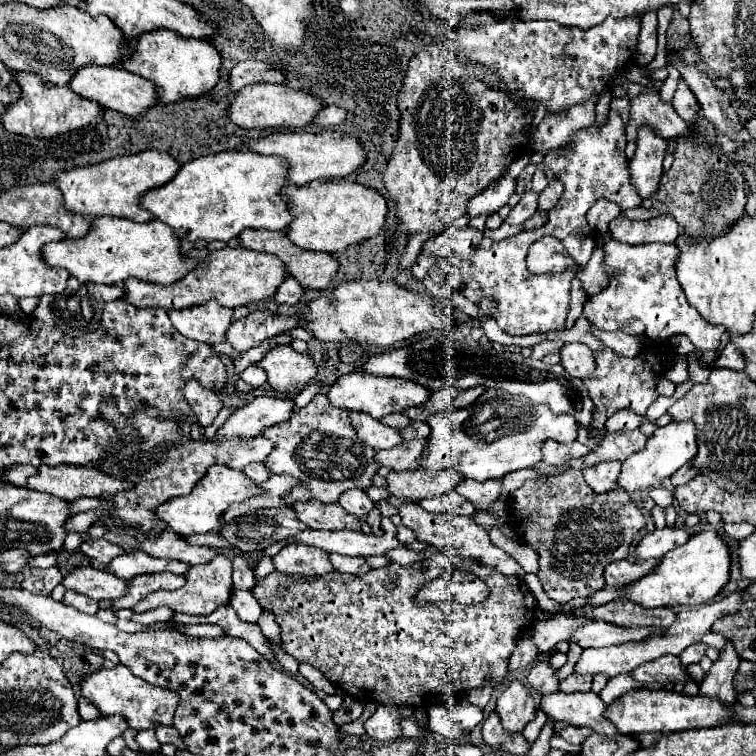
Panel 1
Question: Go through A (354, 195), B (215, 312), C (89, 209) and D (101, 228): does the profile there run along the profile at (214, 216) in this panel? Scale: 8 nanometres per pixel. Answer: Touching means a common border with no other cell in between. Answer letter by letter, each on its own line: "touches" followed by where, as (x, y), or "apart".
A: touches (287, 204)
B: apart
C: touches (156, 188)
D: touches (169, 227)

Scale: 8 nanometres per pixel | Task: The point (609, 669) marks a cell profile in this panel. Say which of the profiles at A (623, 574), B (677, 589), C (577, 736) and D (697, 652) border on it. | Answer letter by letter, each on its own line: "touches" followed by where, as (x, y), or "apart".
A: apart
B: touches (696, 605)
C: apart
D: touches (688, 646)

